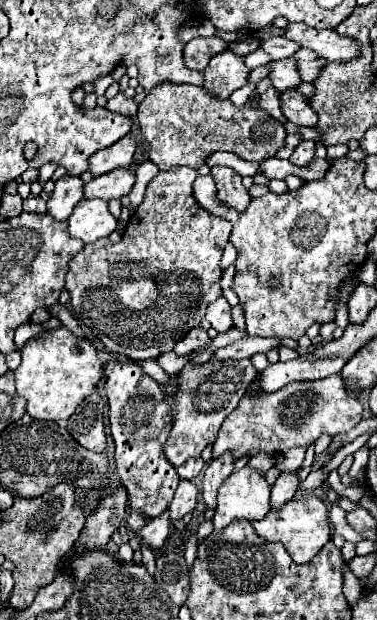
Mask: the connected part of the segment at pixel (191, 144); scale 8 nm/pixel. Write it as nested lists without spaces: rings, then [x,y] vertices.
[[[175,83],[157,85],[139,103],[137,119],[139,119],[141,133],[149,143],[149,159],[161,171],[165,171],[169,167],[177,167],[177,165],[187,165],[191,169],[199,169],[205,163],[205,157],[211,155],[213,151],[231,151],[245,161],[259,163],[263,159],[273,157],[275,151],[283,147],[283,139],[285,139],[283,125],[277,123],[277,119],[273,119],[265,111],[251,107],[251,103],[235,107],[229,99],[221,101],[217,97],[211,97],[197,85],[175,85]]]

